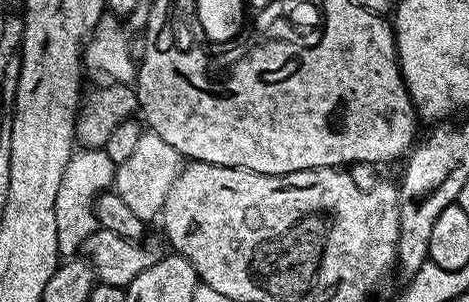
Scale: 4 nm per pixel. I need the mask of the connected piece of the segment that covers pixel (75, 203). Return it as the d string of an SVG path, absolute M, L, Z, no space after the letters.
M88 147L76 150L64 167L62 182L55 197L55 227L58 232L59 251L63 257L74 256L85 241L99 227L93 205L99 194L112 188L116 165L104 148Z

